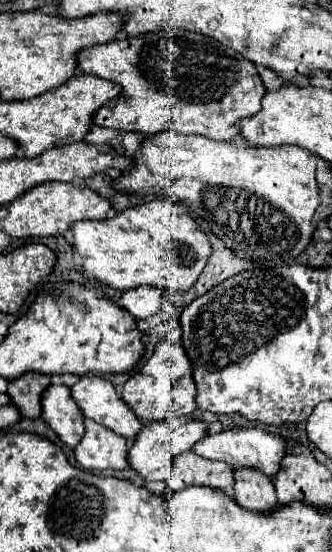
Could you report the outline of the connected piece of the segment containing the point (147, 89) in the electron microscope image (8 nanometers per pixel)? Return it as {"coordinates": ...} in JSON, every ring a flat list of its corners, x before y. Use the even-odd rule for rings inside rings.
{"coordinates":[[159,30,131,38,115,38,107,44,77,52,75,60,81,72,101,76,121,86,119,96,111,98,99,110,95,110,93,124,123,132,133,130,145,136,169,130,177,134,201,134,211,140,233,140,239,134,239,120,257,114,265,94,265,86,253,62,223,46,221,42,189,30]]}

